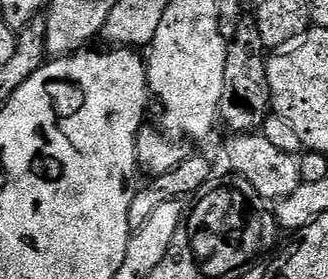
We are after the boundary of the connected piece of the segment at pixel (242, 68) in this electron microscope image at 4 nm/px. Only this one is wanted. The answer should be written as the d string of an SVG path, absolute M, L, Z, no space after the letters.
M243 16L236 28L236 36L229 39L224 60L224 96L220 100L221 125L234 130L235 135L261 131L266 115L271 113L270 89L266 63L268 51L260 36L258 21L252 16Z

